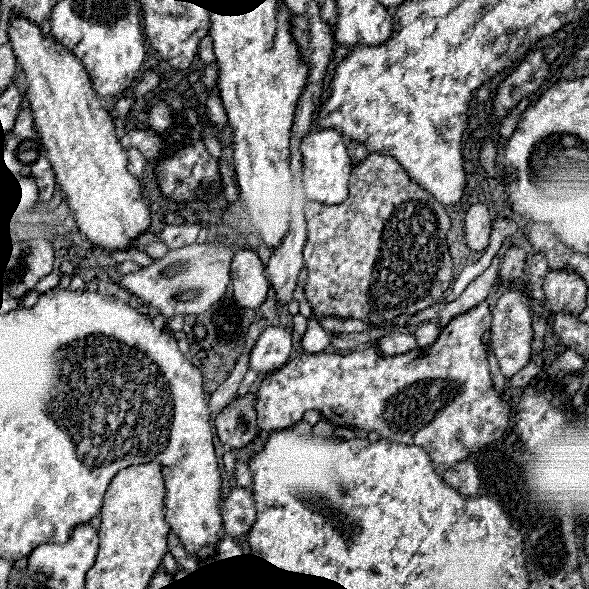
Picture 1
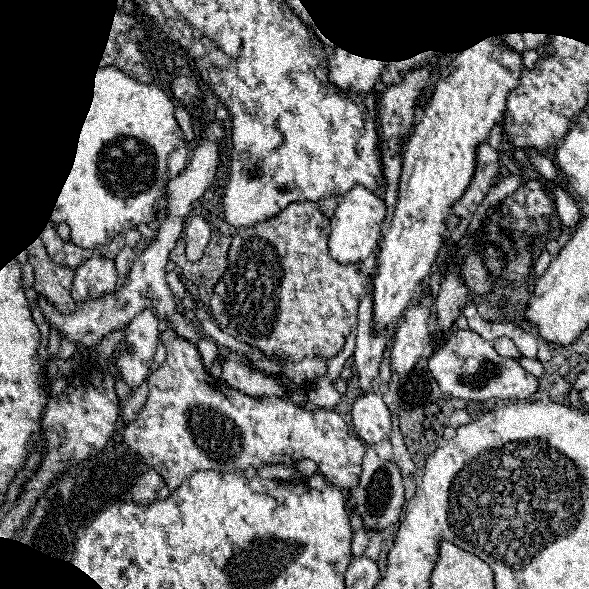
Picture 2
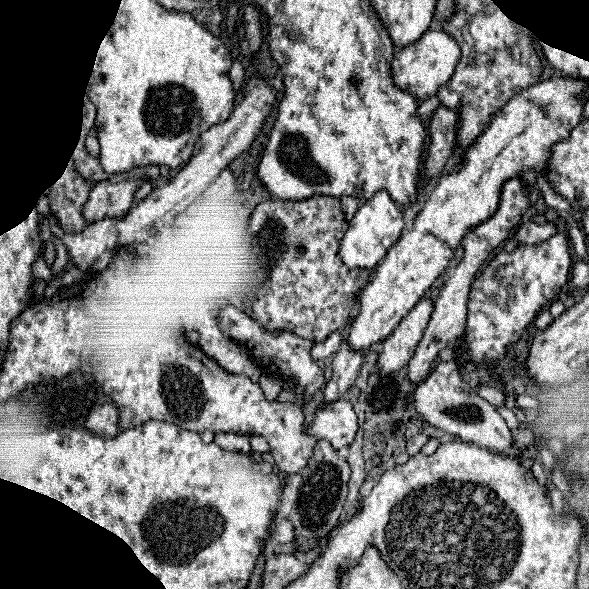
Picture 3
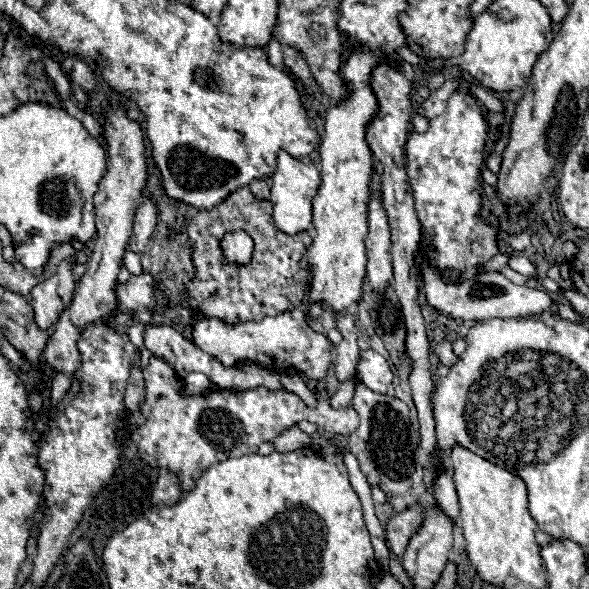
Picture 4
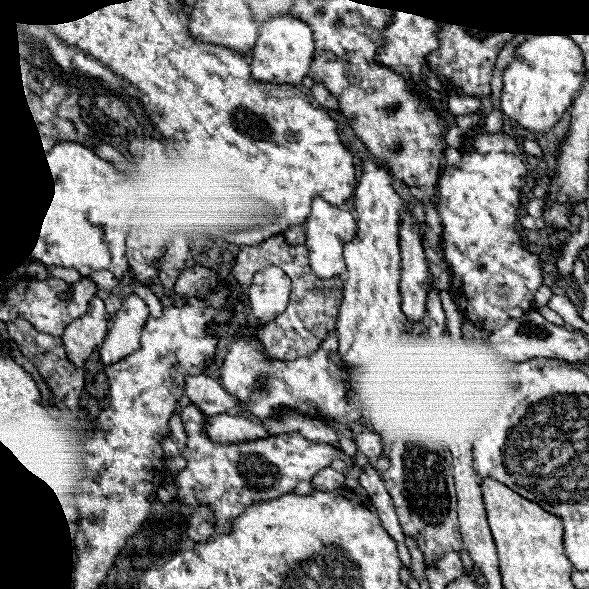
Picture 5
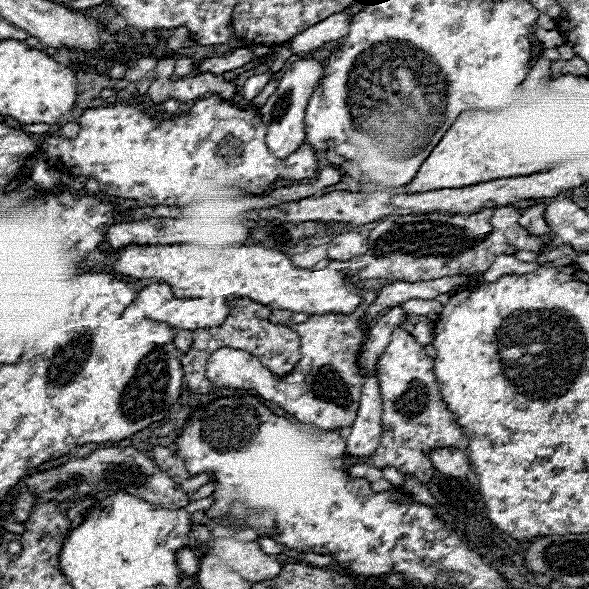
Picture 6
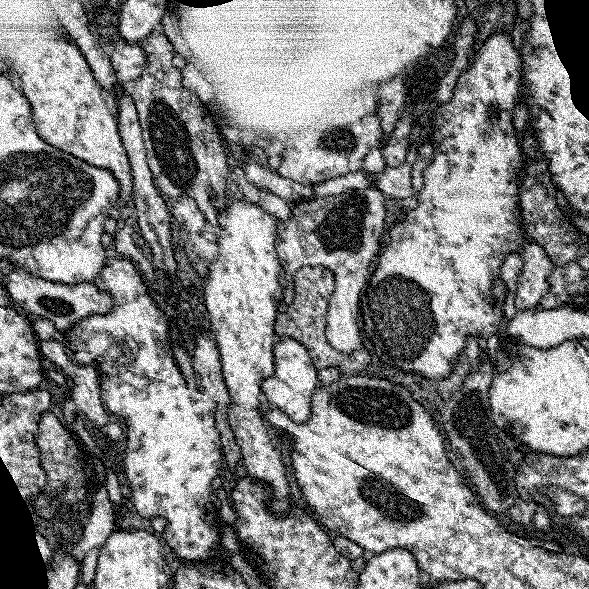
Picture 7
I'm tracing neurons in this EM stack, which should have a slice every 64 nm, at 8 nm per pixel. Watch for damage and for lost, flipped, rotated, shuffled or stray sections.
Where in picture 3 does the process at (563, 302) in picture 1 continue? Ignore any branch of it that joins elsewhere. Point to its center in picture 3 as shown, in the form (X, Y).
(108, 199)

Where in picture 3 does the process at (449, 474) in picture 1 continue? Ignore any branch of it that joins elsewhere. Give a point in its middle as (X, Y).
(104, 421)

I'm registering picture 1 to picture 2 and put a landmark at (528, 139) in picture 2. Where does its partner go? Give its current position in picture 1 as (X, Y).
(179, 45)

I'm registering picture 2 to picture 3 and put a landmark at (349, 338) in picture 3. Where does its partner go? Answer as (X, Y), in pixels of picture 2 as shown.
(363, 337)

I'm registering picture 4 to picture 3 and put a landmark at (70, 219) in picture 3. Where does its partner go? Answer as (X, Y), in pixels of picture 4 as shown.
(32, 341)

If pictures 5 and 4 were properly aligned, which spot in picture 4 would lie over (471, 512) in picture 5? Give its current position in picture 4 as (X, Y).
(435, 471)

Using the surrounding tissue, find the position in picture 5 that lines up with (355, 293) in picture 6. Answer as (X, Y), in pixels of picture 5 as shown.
(358, 405)

